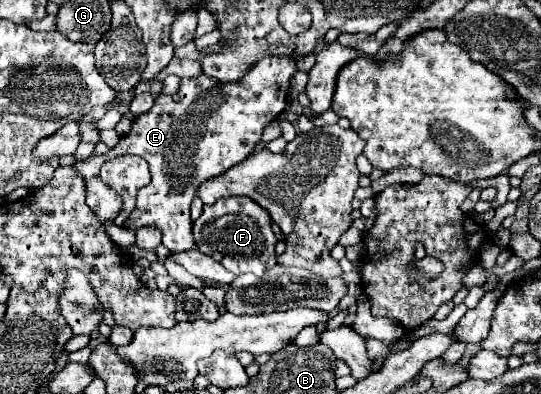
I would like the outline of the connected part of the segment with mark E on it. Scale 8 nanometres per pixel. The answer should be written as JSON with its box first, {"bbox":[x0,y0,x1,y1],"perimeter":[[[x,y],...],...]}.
{"bbox":[73,56,297,252],"perimeter":[[[271,56],[255,62],[239,82],[215,82],[215,78],[207,78],[205,74],[183,78],[179,100],[159,96],[149,112],[133,120],[131,132],[121,136],[115,148],[103,156],[91,156],[73,164],[85,180],[87,206],[97,214],[101,224],[114,221],[122,208],[122,200],[99,180],[99,168],[105,158],[121,154],[143,156],[151,170],[151,184],[141,188],[137,208],[127,218],[125,228],[159,228],[163,234],[163,246],[171,252],[195,248],[189,206],[197,196],[195,190],[199,190],[199,182],[223,174],[223,170],[229,170],[253,152],[255,144],[261,140],[263,128],[287,108],[289,78],[295,72],[297,66],[293,58]]]}

